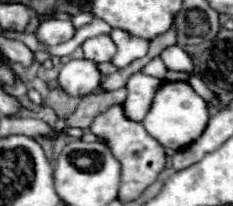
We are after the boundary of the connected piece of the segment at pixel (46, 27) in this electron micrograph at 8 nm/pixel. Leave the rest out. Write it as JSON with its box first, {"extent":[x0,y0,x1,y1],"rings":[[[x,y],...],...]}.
{"extent":[36,18,76,46],"rings":[[[56,18],[44,20],[36,32],[36,36],[48,46],[58,46],[70,40],[74,34],[76,34],[76,28],[70,20],[56,20]]]}

